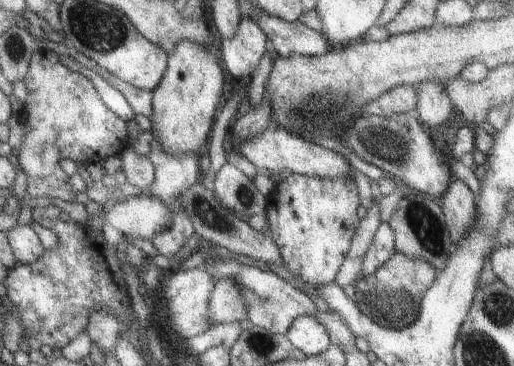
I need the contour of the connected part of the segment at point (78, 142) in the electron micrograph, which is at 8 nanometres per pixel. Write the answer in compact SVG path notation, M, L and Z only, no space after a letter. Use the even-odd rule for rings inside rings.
M38 50L33 61L32 68L26 78L29 85L31 97L25 102L27 115L27 125L31 131L27 130L27 138L24 144L18 150L17 154L20 164L28 175L28 195L33 198L51 197L51 199L61 199L65 201L73 201L77 199L79 193L71 187L69 183L69 173L65 173L63 165L58 164L59 158L63 157L74 161L79 161L79 157L85 157L83 153L95 153L95 157L119 156L121 151L125 152L132 147L132 141L129 138L129 122L121 119L117 113L113 113L105 101L101 99L95 83L85 77L83 73L71 71L63 61L59 54Z

